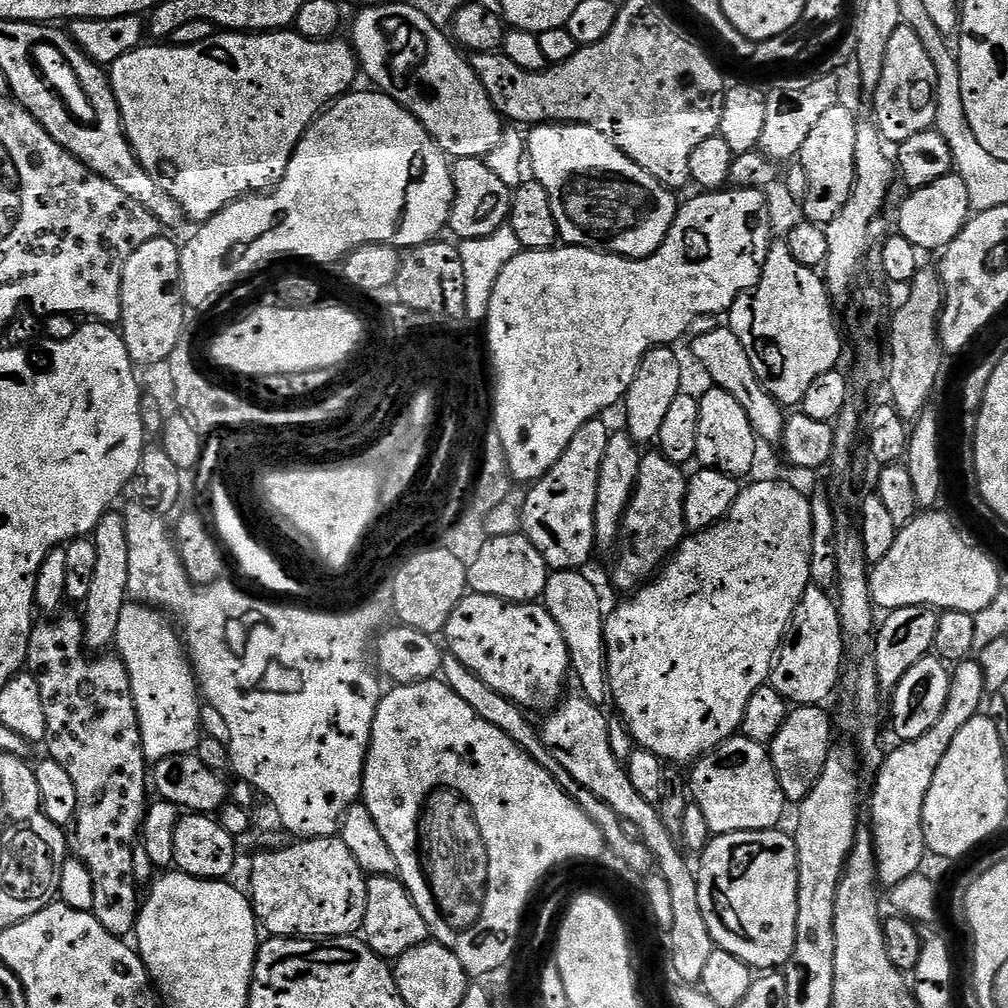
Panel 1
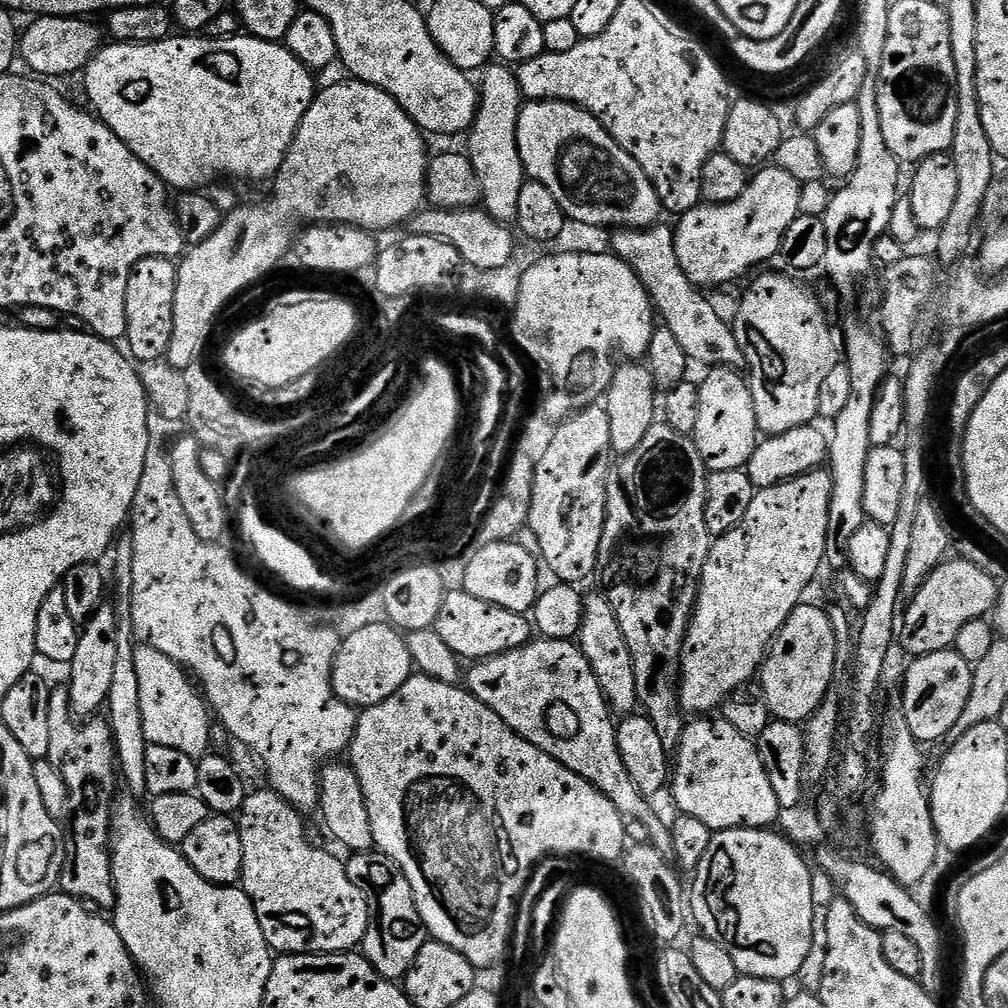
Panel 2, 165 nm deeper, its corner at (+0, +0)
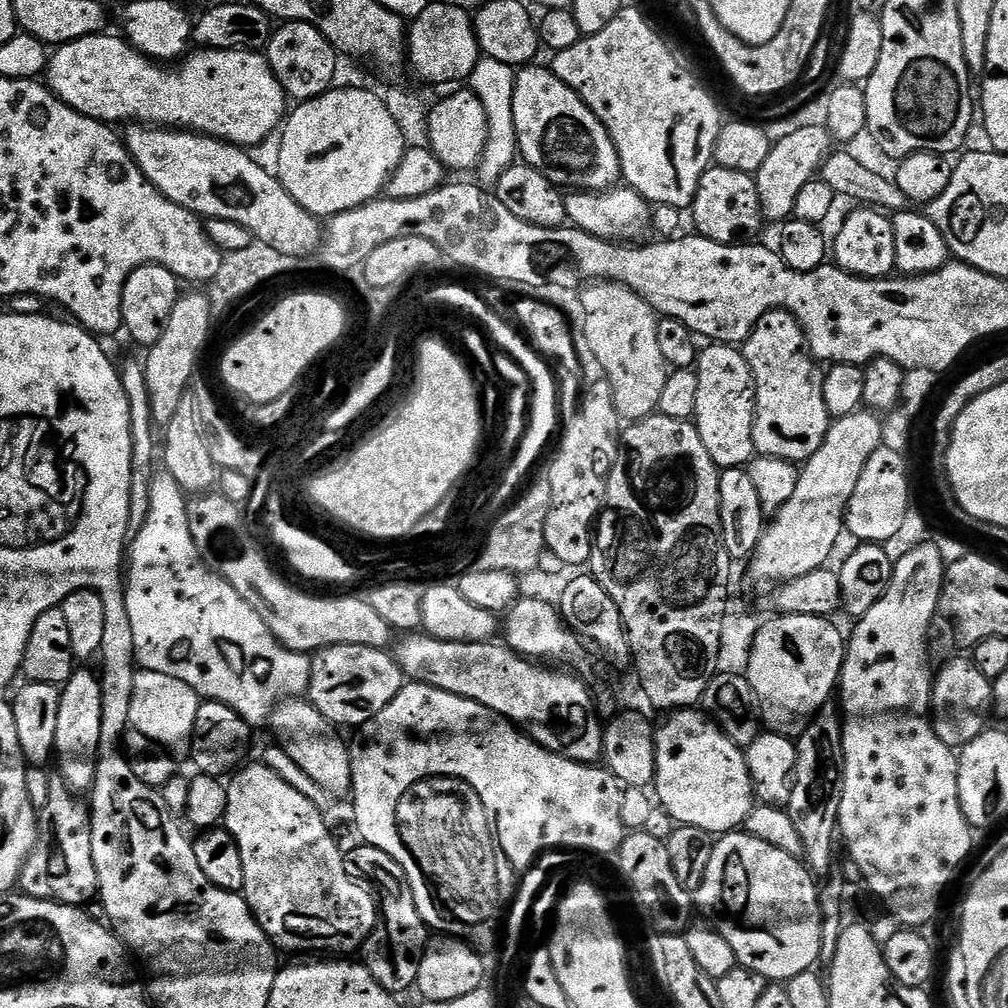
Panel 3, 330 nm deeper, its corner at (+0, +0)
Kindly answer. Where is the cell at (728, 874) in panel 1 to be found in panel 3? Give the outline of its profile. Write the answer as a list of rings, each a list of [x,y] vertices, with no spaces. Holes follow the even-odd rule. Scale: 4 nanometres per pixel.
[[[737,830],[721,835],[714,843],[714,854],[710,854],[710,866],[706,869],[706,878],[702,882],[702,886],[694,893],[695,903],[709,916],[711,923],[716,931],[722,934],[722,938],[726,938],[726,942],[730,942],[730,950],[734,950],[736,955],[736,963],[746,970],[754,970],[754,974],[762,974],[769,982],[787,982],[793,980],[798,974],[803,972],[811,972],[817,967],[820,959],[820,947],[822,946],[822,922],[820,921],[820,893],[818,891],[817,881],[811,872],[797,857],[780,850],[777,846],[763,841],[762,838],[752,836],[745,830]]]

